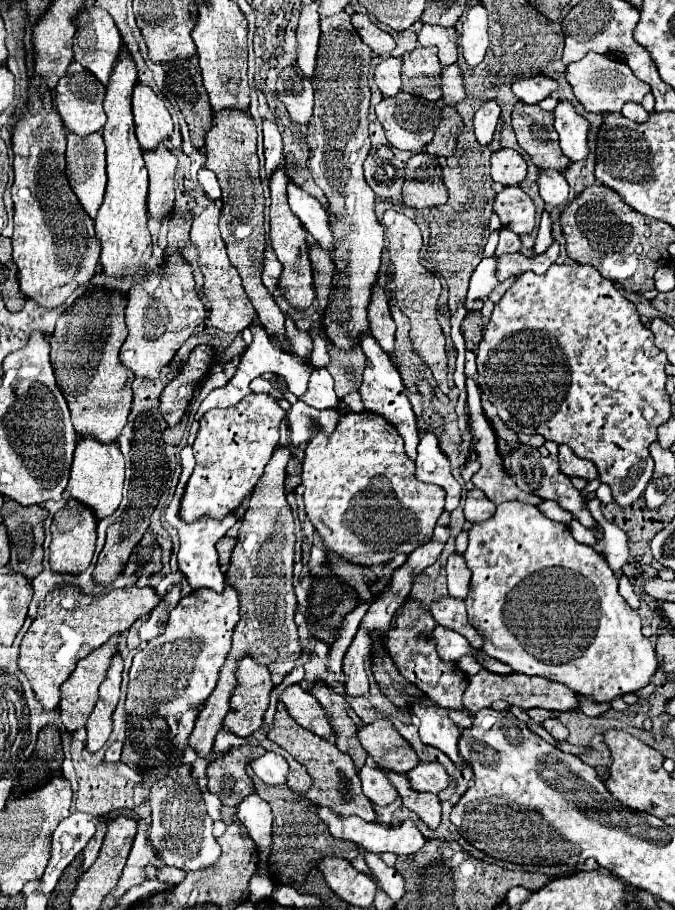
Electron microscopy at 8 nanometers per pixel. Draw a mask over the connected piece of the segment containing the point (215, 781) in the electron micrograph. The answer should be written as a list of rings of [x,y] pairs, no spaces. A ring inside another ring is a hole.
[[[238,746],[226,756],[208,766],[208,790],[220,798],[224,806],[238,806],[248,794],[254,794],[254,784],[246,774],[246,764],[266,750],[262,746]]]

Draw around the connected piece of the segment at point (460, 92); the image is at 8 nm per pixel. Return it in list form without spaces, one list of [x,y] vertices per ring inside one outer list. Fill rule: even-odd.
[[[456,64],[446,66],[442,70],[440,78],[442,78],[442,82],[440,82],[442,84],[442,102],[446,106],[454,106],[462,98],[466,98],[464,82],[462,82],[462,76],[460,76],[460,68]]]

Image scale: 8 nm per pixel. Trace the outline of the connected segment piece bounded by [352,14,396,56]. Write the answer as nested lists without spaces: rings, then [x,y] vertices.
[[[352,14],[352,26],[354,30],[358,32],[358,36],[362,38],[362,42],[376,54],[376,56],[384,56],[384,54],[390,54],[396,46],[394,38],[380,30],[368,14]]]

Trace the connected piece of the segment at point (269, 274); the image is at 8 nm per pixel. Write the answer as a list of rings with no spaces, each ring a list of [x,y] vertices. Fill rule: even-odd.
[[[264,256],[262,258],[262,264],[264,264],[264,268],[262,268],[262,282],[270,290],[270,294],[274,294],[274,298],[278,298],[276,296],[278,294],[276,282],[278,282],[278,276],[282,272],[282,266],[278,264],[276,256]]]

